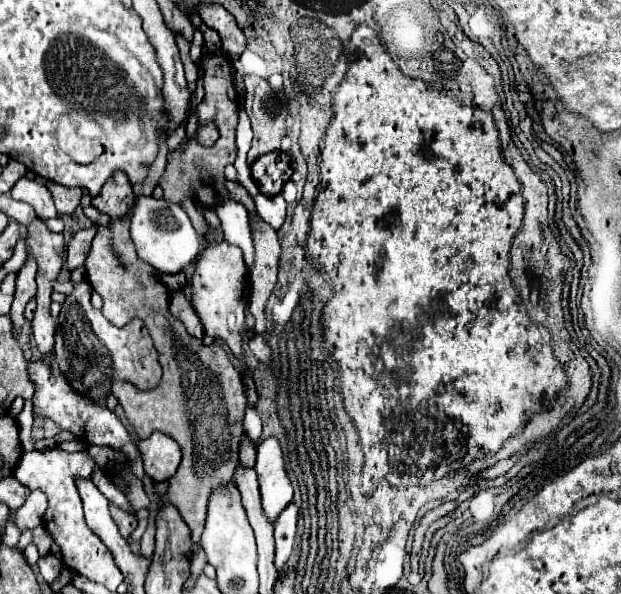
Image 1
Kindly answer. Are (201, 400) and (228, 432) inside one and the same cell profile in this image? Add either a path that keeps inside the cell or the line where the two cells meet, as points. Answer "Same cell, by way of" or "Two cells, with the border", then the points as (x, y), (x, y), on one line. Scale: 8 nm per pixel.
Same cell, by way of (208, 419)

